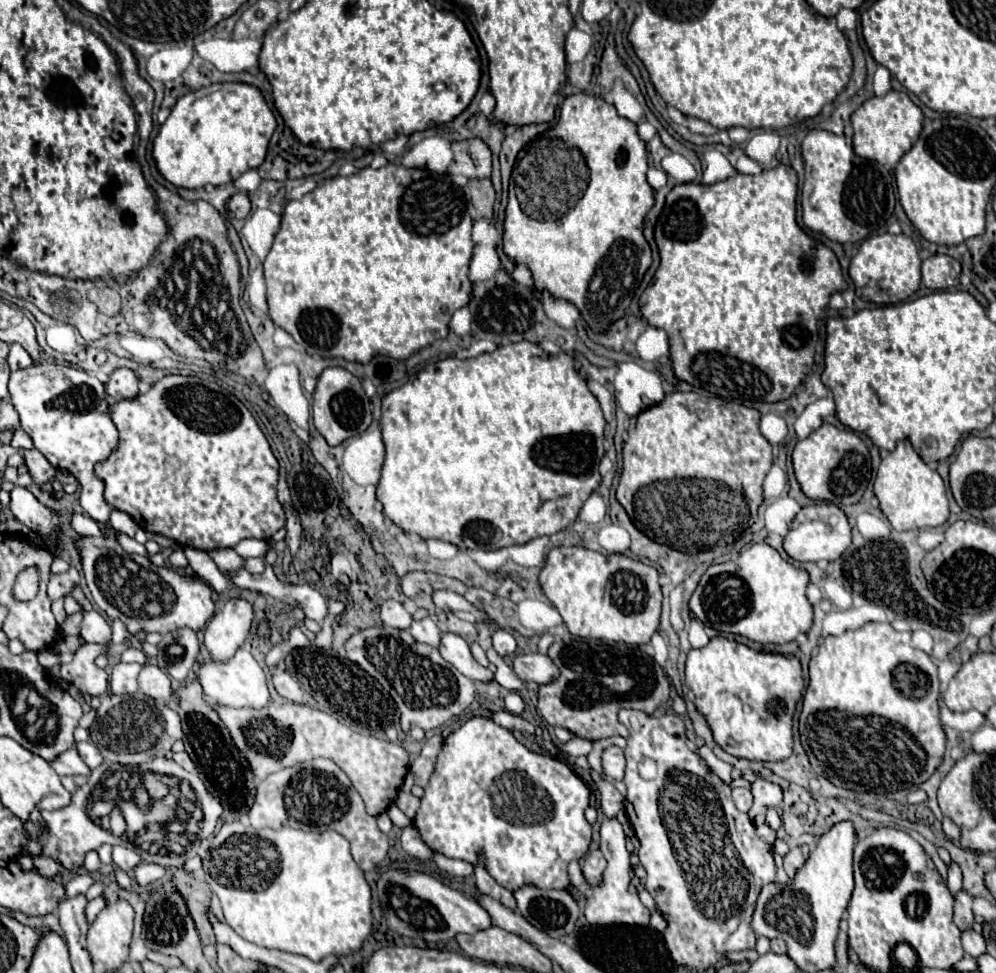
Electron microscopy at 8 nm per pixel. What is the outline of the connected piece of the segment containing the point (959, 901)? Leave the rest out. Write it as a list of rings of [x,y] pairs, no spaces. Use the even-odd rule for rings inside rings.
[[[960,891],[954,897],[954,923],[960,931],[972,929],[974,923],[974,913],[972,913],[972,897],[966,891]]]

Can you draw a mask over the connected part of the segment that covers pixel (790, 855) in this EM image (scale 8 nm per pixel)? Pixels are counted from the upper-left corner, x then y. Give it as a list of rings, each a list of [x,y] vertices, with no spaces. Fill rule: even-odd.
[[[796,845],[796,847],[792,847],[792,849],[784,855],[784,869],[786,869],[786,873],[788,873],[790,877],[794,877],[796,871],[806,863],[808,855],[810,855],[808,845]]]

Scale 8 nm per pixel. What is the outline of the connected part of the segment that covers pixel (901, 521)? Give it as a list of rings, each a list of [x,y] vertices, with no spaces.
[[[900,441],[894,451],[890,451],[878,469],[874,481],[874,493],[880,501],[882,513],[888,517],[896,531],[910,531],[920,527],[940,527],[948,521],[948,497],[946,487],[938,471],[930,469],[920,455],[912,449],[910,441]]]

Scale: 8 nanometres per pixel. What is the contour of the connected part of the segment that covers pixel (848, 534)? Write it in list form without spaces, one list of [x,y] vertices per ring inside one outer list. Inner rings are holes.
[[[816,501],[802,507],[794,517],[788,535],[784,537],[784,551],[796,561],[836,561],[852,545],[852,529],[846,513],[832,503]]]

